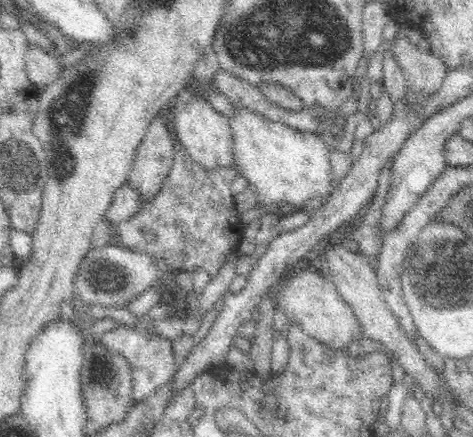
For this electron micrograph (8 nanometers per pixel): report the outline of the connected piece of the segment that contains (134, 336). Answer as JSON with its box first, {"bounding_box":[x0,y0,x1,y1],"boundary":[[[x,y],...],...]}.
{"bounding_box":[102,324,179,406],"boundary":[[[114,324],[114,332],[108,332],[102,336],[102,346],[108,354],[123,358],[130,367],[132,388],[130,406],[136,406],[152,395],[158,395],[169,386],[173,376],[179,367],[176,365],[176,358],[172,351],[171,341],[166,338],[148,338],[144,332],[135,328]]]}

